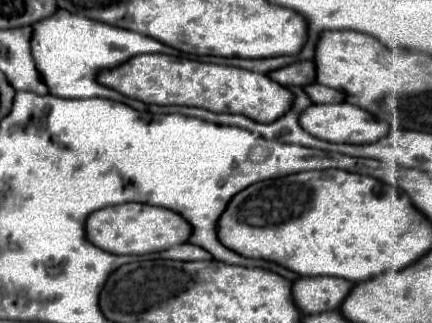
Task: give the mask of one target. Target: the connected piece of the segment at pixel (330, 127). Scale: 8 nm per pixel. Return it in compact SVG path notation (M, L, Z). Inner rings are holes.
M349 102L343 104L313 104L309 106L301 118L301 126L313 134L315 138L327 140L327 142L345 142L345 144L373 144L389 134L389 124L385 120L377 120L367 110L361 110L359 106L353 106Z

